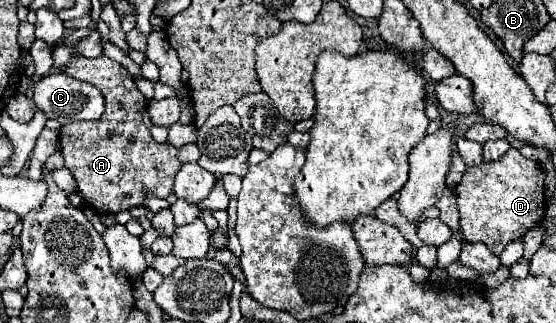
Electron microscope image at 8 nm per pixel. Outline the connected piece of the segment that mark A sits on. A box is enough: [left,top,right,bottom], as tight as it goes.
[61,56,181,214]

